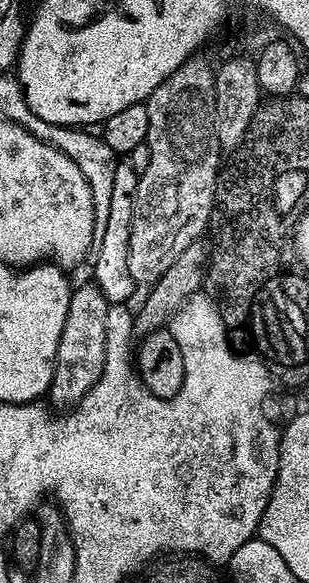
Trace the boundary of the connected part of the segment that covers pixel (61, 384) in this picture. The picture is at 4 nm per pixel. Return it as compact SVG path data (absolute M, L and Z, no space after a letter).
M89 282L82 288L72 289L67 322L64 323L63 334L59 338L57 363L53 366L53 381L47 393L54 409L75 409L83 397L89 395L95 382L99 382L105 365L105 343L109 340L109 310L111 304L105 300L96 283Z

